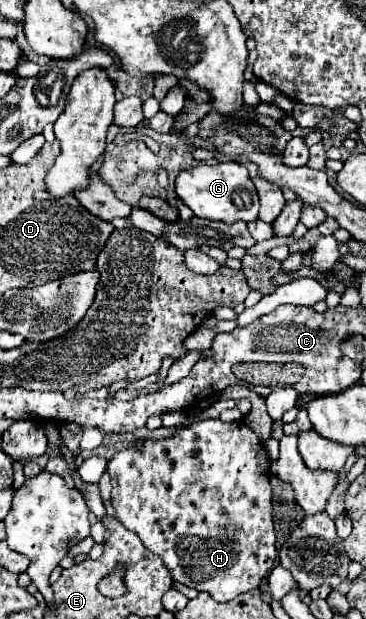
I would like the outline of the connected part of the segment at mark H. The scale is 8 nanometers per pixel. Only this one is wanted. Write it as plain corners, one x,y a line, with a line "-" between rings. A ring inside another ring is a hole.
204,419
200,423
192,423
188,427
178,429
172,437
166,439
146,439
142,449
128,447
118,451
110,463
108,463
108,473
112,477
112,507
116,509
116,519
136,533
144,547
150,549
152,553
160,555
164,565
168,567
170,575
174,581
184,583
186,587
192,587
196,591
208,593
214,601
228,601
240,595
242,591
250,591
262,583
266,573
272,569
274,559
276,559
276,535
274,535
274,523
272,523
272,489
270,489
270,459
268,453
260,441
260,437
244,423
244,421
234,421
234,423
224,423
220,419

